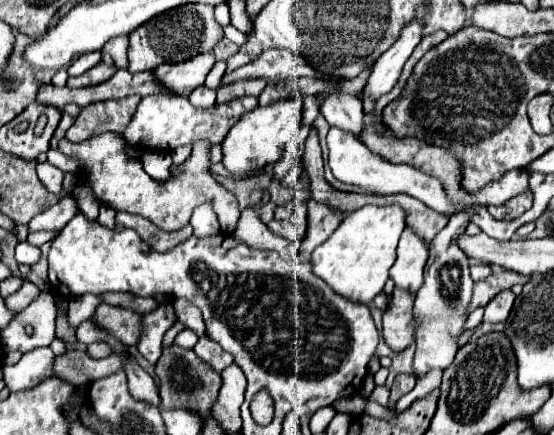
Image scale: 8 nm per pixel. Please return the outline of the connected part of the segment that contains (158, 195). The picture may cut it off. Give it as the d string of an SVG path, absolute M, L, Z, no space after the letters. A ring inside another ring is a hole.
M104 133L98 135L90 141L84 141L82 145L72 145L70 141L62 139L58 149L66 155L78 157L82 161L82 171L80 177L86 179L92 185L94 195L104 203L114 207L116 211L126 211L126 213L134 213L134 215L142 215L146 219L150 219L156 227L164 229L164 231L178 231L180 227L184 227L190 221L190 215L194 211L194 207L198 207L200 203L210 201L214 205L214 211L218 215L220 227L224 233L232 233L236 229L236 223L240 219L240 211L238 211L238 203L234 199L232 193L228 193L210 173L208 173L208 165L210 165L210 141L196 141L190 159L180 165L180 175L178 177L170 177L166 183L156 183L144 169L142 163L136 159L130 159L126 155L126 141L122 137L118 137L116 133Z

